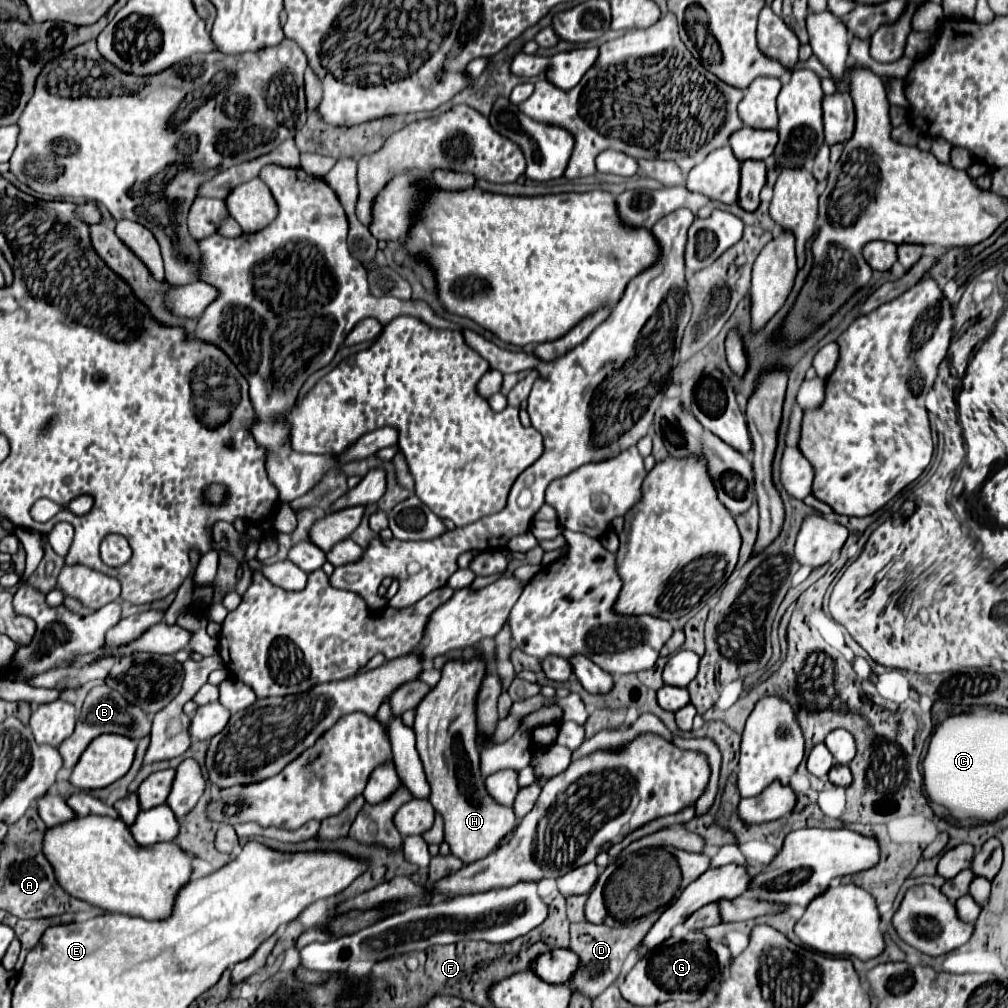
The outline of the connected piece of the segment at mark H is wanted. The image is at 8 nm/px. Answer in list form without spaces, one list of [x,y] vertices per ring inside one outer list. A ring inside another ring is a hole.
[[[448,661],[442,669],[440,683],[422,699],[422,703],[416,707],[416,721],[414,721],[414,733],[416,733],[416,747],[418,755],[424,765],[426,779],[430,783],[430,803],[444,819],[444,841],[450,845],[452,855],[462,859],[466,865],[478,859],[484,859],[488,853],[492,853],[498,843],[518,827],[516,815],[512,807],[502,807],[500,803],[494,803],[490,799],[490,793],[486,791],[484,777],[480,773],[480,749],[476,745],[476,693],[480,689],[482,679],[486,677],[486,663],[484,661]]]

